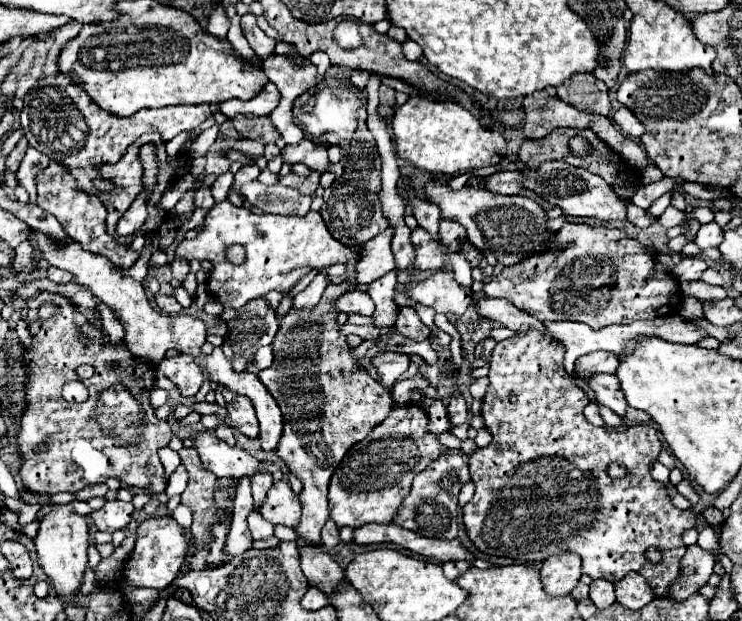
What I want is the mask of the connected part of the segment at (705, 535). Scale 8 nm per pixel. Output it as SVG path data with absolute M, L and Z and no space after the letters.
M705 527L705 529L699 533L697 545L699 545L701 549L709 551L709 553L715 557L715 561L719 561L719 555L721 555L721 543L719 543L719 533L717 533L715 529Z

